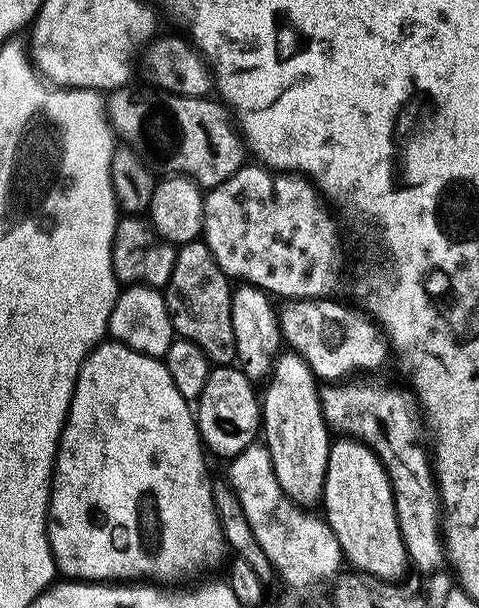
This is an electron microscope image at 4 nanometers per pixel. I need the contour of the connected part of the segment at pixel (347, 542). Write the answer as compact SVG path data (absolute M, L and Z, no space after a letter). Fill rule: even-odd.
M337 438L329 445L323 519L341 547L341 555L358 573L381 582L397 582L411 563L399 534L393 491L379 458L358 440Z

